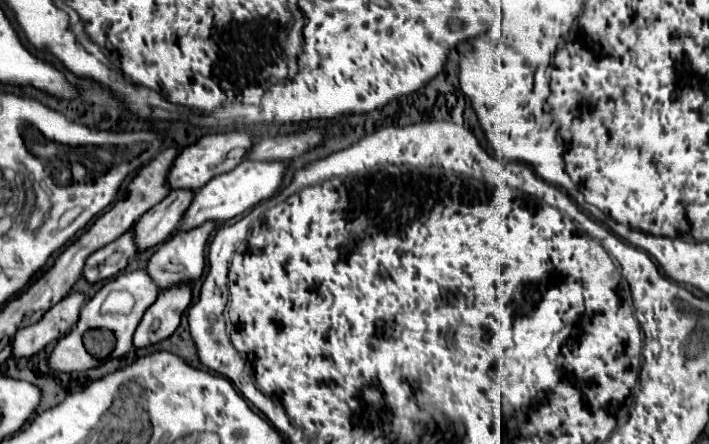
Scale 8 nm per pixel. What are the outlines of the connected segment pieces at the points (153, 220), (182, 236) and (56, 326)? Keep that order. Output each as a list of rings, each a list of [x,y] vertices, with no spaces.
[[[192,189],[170,191],[166,199],[162,199],[148,213],[144,213],[134,227],[138,251],[164,243],[174,233],[176,225],[180,223],[180,217],[184,217],[184,209],[192,205],[192,197]]]
[[[206,221],[206,225],[202,225],[202,227],[196,227],[196,229],[190,229],[184,233],[176,233],[150,257],[146,269],[160,289],[166,289],[178,281],[196,281],[202,275],[202,271],[204,271],[204,249],[206,249],[208,237],[216,229],[216,225],[218,225],[216,221]]]
[[[72,291],[70,295],[66,295],[66,299],[62,299],[50,311],[46,311],[46,315],[38,323],[20,329],[14,339],[12,355],[30,357],[44,349],[50,341],[62,337],[68,329],[76,325],[84,301],[86,295],[82,291]]]

